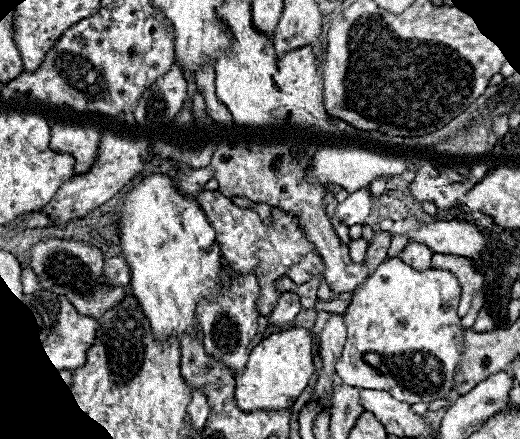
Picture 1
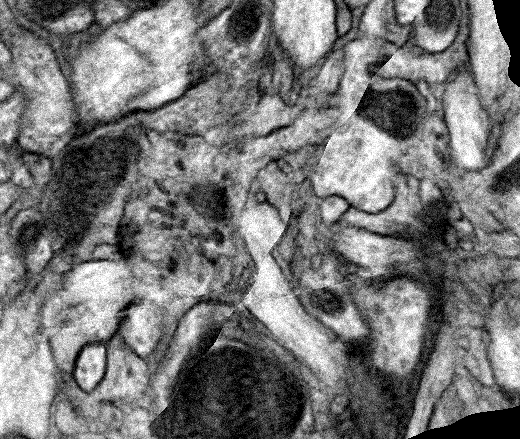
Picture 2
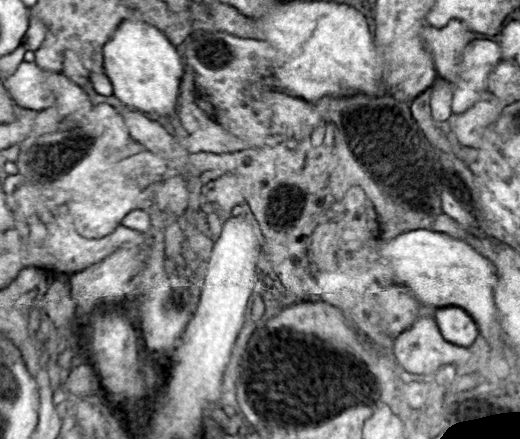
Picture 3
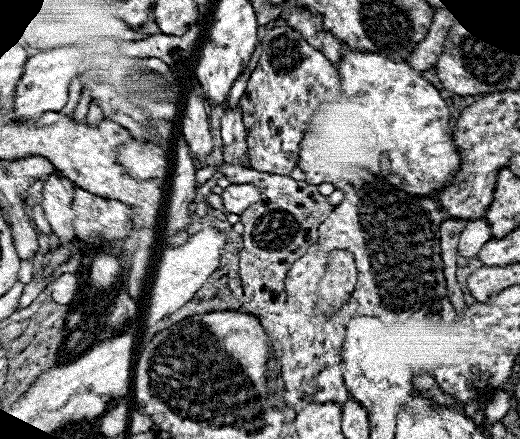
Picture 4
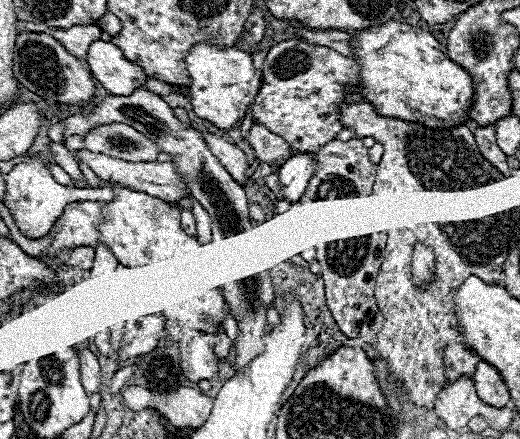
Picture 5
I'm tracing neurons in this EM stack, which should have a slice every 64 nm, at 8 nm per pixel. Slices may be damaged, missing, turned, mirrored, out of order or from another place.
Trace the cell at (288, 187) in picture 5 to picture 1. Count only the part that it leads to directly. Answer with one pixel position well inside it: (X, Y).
(356, 206)

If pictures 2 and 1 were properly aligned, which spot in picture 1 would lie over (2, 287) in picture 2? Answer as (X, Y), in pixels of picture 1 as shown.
(161, 26)

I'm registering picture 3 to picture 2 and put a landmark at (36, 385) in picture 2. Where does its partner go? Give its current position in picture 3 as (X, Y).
(519, 325)

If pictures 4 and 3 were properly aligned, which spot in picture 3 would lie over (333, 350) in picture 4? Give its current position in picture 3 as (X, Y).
(391, 280)

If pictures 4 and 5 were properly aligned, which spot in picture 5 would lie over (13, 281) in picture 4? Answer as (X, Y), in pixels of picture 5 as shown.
(83, 404)

